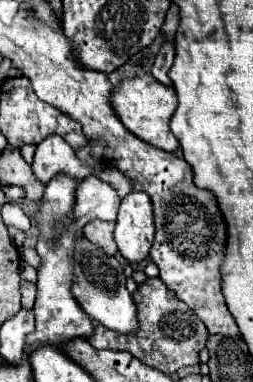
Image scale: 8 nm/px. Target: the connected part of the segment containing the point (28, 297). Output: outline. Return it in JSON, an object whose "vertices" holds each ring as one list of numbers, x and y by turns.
{"vertices":[[22,281,20,291,22,291,22,309,30,311,32,305,34,305,34,297,36,297,36,285,28,283,28,281]]}

